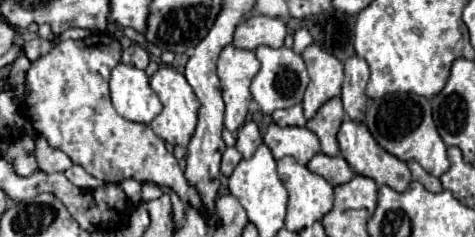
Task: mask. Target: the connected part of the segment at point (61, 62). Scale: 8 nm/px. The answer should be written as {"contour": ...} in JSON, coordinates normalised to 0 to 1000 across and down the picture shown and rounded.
{"contour":[[[227,135],[189,143],[185,169],[139,169],[139,177],[118,186],[101,228],[72,253],[55,304],[55,338],[51,338],[55,371],[51,371],[51,414],[42,430],[42,456],[55,506],[67,523],[67,540],[80,565],[88,565],[101,591],[109,624],[126,624],[131,641],[139,641],[156,692],[185,709],[185,726],[194,726],[194,743],[202,743],[206,759],[257,768],[265,751],[282,751],[291,768],[320,768],[333,785],[354,785],[383,835],[383,852],[413,861],[413,878],[421,878],[421,827],[413,793],[396,785],[375,700],[375,675],[366,667],[366,650],[349,633],[345,616],[349,599],[337,591],[312,523],[274,515],[248,489],[248,473],[240,464],[232,430],[227,338],[232,338],[236,287],[253,262],[253,228],[257,228],[253,177]]]}

